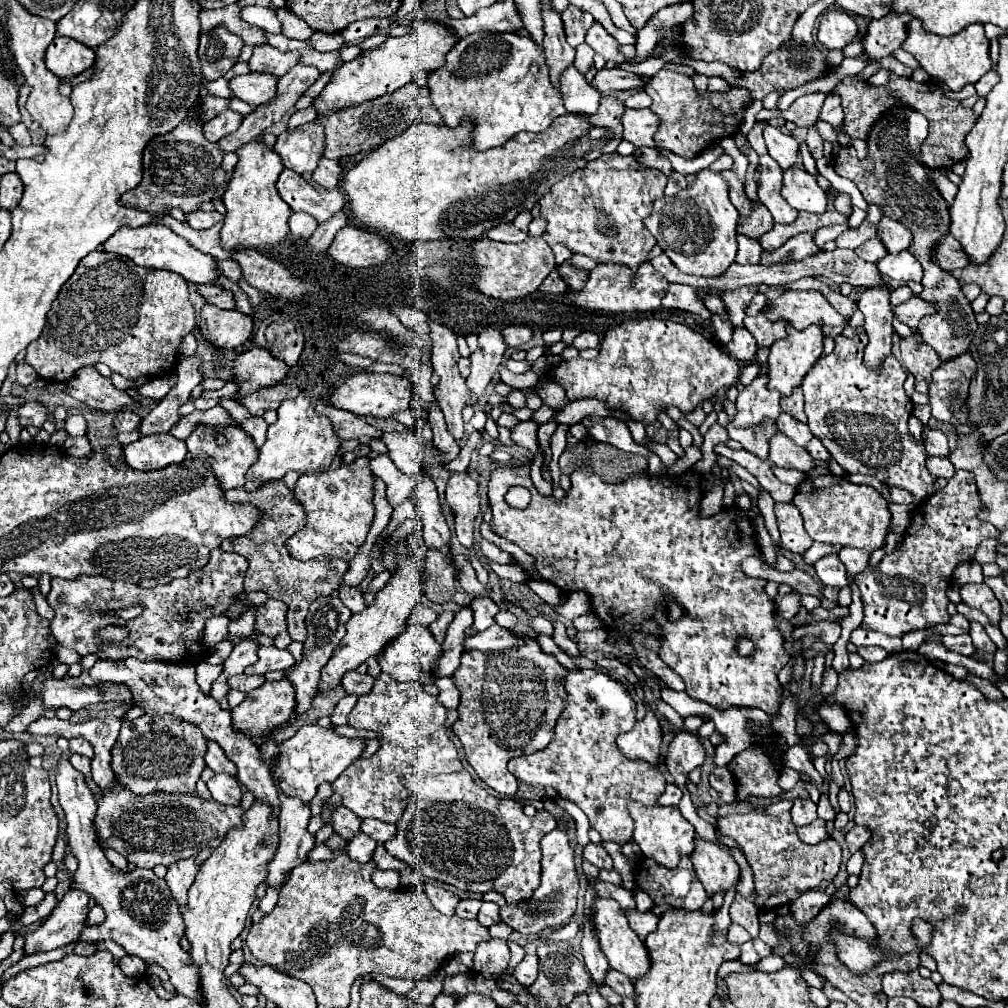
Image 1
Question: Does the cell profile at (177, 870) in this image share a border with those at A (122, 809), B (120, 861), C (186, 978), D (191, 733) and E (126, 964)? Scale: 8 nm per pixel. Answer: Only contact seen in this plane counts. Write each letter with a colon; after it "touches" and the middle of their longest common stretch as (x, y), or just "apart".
A: touches (181, 858)
B: apart
C: touches (171, 893)
D: apart
E: apart

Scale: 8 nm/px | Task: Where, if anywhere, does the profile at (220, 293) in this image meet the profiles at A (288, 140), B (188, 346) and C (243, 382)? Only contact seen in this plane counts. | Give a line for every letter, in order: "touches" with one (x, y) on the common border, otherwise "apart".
A: apart
B: apart
C: apart

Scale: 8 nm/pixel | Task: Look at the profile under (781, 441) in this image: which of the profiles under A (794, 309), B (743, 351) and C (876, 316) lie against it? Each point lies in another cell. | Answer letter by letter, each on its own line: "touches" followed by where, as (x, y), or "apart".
A: apart
B: apart
C: apart

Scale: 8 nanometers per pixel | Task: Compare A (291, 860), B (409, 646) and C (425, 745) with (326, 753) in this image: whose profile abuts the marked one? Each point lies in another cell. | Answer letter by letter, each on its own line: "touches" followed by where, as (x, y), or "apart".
A: touches (293, 796)
B: apart
C: touches (346, 768)

